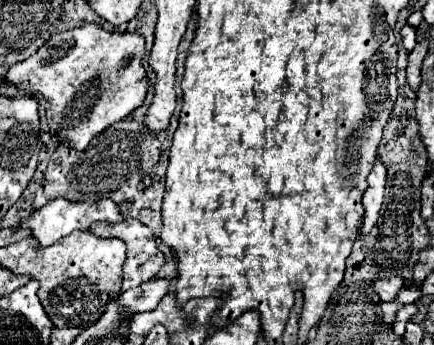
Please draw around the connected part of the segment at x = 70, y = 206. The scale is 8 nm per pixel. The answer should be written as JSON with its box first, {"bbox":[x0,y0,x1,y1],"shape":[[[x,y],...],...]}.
{"bbox":[18,198,124,248],"shape":[[[56,198],[50,204],[42,206],[40,210],[32,212],[24,218],[18,226],[32,232],[38,242],[38,248],[46,248],[62,236],[68,236],[74,230],[88,230],[92,222],[120,222],[124,216],[118,212],[118,206],[112,200],[98,200],[98,202],[68,202],[64,198]]]}

